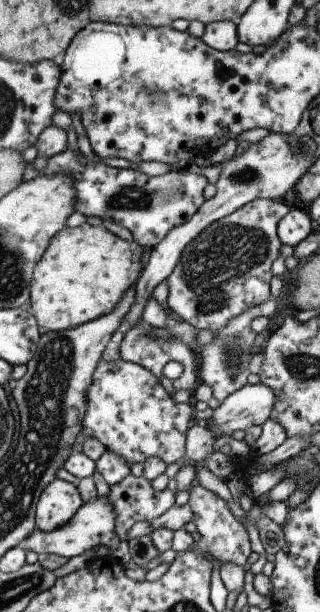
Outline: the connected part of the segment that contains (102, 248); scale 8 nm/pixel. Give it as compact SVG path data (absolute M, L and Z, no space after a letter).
M85 222L73 228L67 226L62 228L48 242L42 257L35 263L33 269L28 302L36 323L46 331L63 332L112 311L140 275L144 267L143 250L144 248L134 240L122 240L102 226L93 227Z

